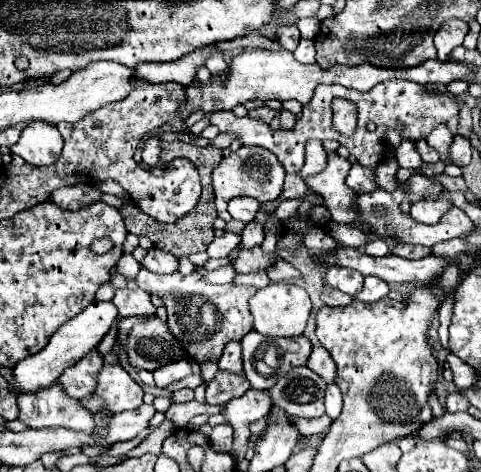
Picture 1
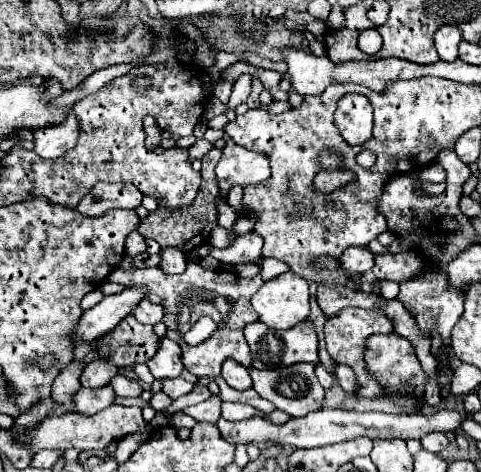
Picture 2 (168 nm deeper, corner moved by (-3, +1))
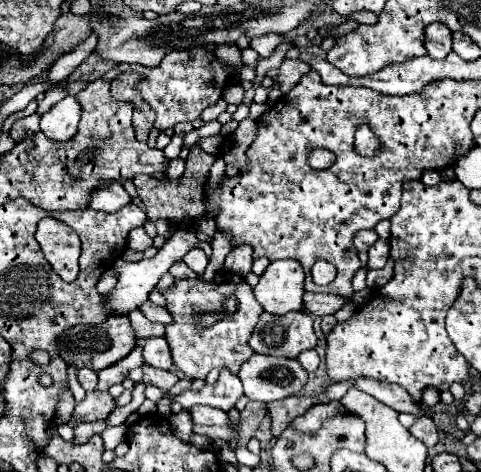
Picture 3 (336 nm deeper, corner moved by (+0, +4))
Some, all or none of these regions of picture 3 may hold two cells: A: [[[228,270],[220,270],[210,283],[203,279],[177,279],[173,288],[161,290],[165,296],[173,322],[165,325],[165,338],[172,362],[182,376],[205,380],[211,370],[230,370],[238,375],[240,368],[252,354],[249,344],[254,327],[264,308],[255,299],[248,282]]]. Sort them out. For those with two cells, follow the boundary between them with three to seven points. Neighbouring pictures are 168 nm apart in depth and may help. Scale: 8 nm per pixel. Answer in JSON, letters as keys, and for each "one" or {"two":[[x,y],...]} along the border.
{"A":"one"}

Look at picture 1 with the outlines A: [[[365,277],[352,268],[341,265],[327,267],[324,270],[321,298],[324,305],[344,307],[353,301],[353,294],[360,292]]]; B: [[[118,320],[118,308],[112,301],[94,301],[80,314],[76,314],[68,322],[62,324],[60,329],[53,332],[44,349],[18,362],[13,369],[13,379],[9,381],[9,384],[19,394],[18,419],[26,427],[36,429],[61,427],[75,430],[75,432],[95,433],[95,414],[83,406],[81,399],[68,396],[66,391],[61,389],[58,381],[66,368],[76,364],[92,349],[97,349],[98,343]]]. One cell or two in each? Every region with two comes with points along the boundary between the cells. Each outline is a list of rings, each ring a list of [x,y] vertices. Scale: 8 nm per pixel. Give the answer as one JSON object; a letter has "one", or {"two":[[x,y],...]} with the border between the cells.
{"A":{"two":[[324,282],[338,289],[352,295]]},"B":{"two":[[57,382],[46,387],[40,387],[34,391],[22,391],[19,395]]}}

